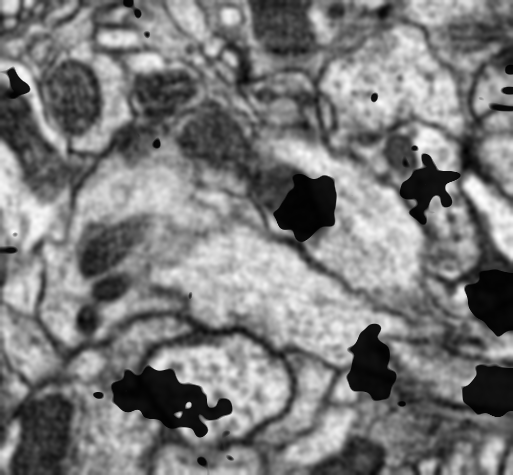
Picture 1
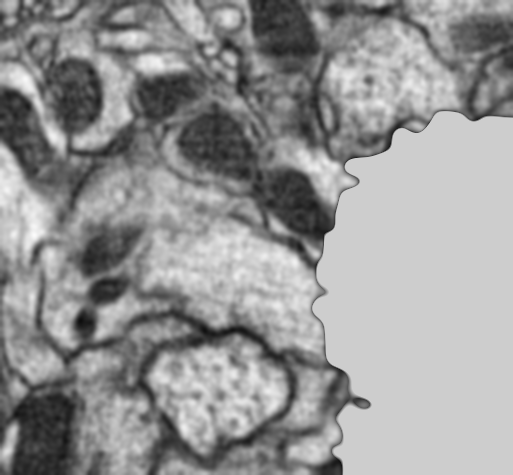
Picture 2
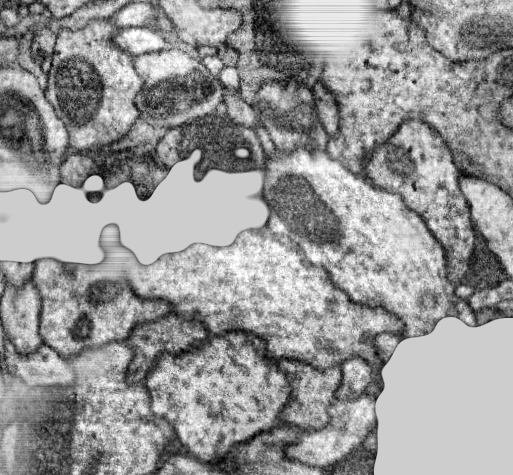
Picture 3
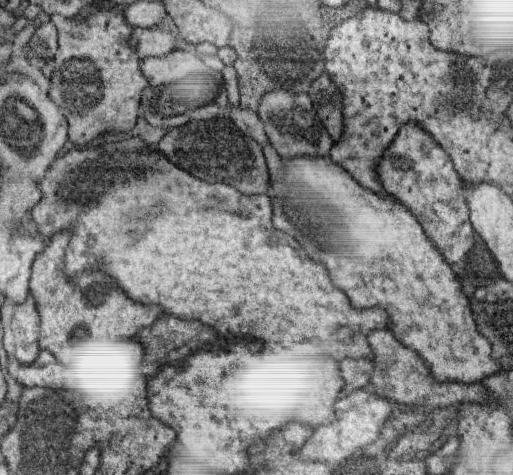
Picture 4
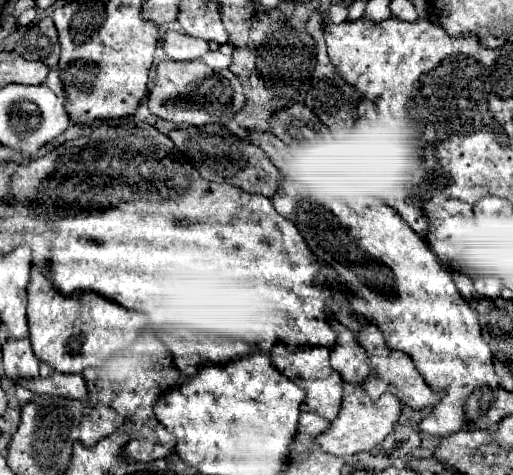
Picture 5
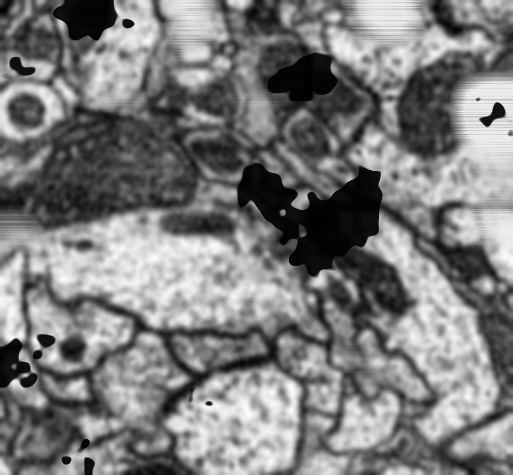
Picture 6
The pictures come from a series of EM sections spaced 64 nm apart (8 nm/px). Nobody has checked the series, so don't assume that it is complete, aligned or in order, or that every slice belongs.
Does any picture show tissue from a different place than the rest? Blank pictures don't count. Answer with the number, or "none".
none

